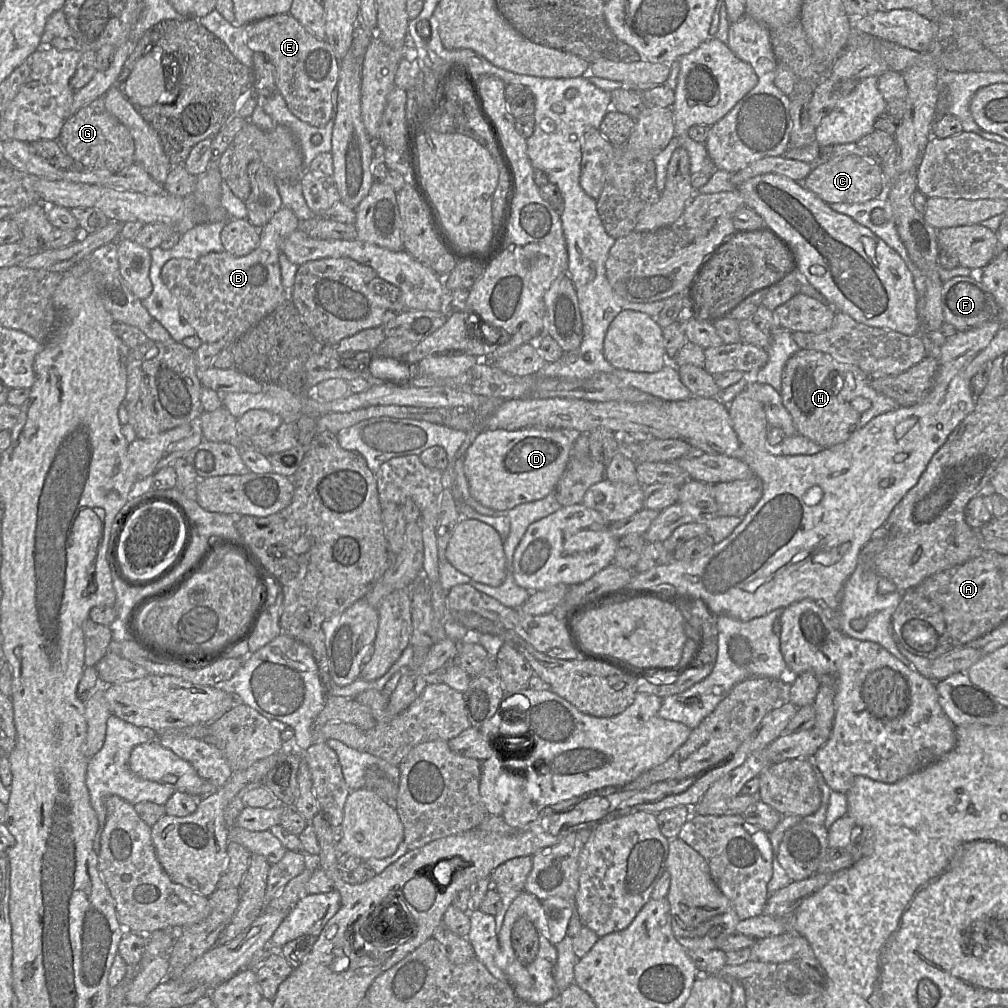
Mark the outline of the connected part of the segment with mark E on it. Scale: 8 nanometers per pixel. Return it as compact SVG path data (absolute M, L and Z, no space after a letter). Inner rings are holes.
M289 13L270 16L244 26L247 45L268 57L275 68L275 83L287 107L299 120L323 127L332 118L332 92L339 79L339 62L327 41L309 33Z

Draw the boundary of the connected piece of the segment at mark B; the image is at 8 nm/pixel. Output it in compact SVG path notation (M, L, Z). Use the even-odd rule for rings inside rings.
M282 206L269 222L260 228L258 247L243 257L233 257L226 252L211 253L198 259L172 259L161 269L161 280L177 299L183 321L188 323L203 343L219 344L222 348L230 347L240 336L255 326L262 318L274 311L287 299L281 280L279 257L282 244L298 227L295 214Z

